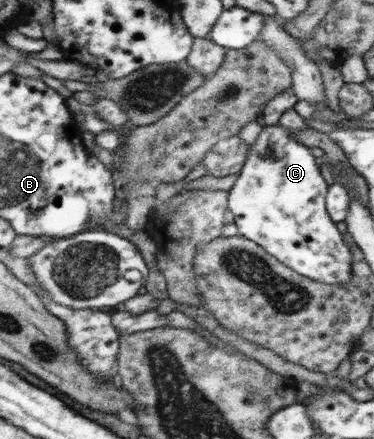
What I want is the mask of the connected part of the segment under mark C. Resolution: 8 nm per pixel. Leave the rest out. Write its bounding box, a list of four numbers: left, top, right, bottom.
[227,125,353,285]

